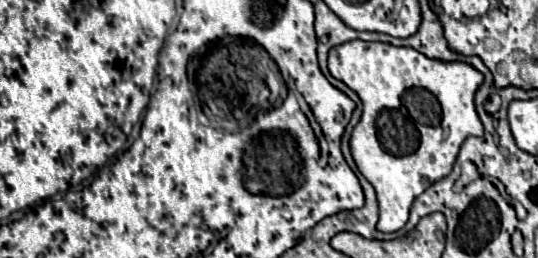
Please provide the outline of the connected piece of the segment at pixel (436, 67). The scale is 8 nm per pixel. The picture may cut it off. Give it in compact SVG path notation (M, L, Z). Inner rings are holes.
M350 41L342 43L328 53L328 69L332 77L346 83L362 101L364 113L360 123L354 127L350 149L360 173L376 189L380 205L378 231L394 233L400 231L410 215L410 207L430 183L450 175L458 151L466 137L482 137L482 123L474 107L474 95L480 89L484 77L470 65L464 63L444 63L438 59L428 59L410 47L394 47L388 43L366 43Z

